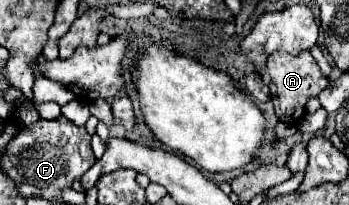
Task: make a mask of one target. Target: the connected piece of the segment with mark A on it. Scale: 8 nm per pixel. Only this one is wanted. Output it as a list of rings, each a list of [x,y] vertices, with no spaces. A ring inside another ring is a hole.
[[[276,51],[268,57],[266,61],[266,83],[270,87],[270,93],[272,93],[272,103],[274,103],[274,111],[278,115],[280,121],[288,123],[288,125],[296,125],[302,115],[306,113],[306,103],[316,97],[320,91],[324,91],[328,87],[328,77],[322,75],[316,59],[304,51],[304,53],[298,53],[298,55],[288,55],[284,51]]]

